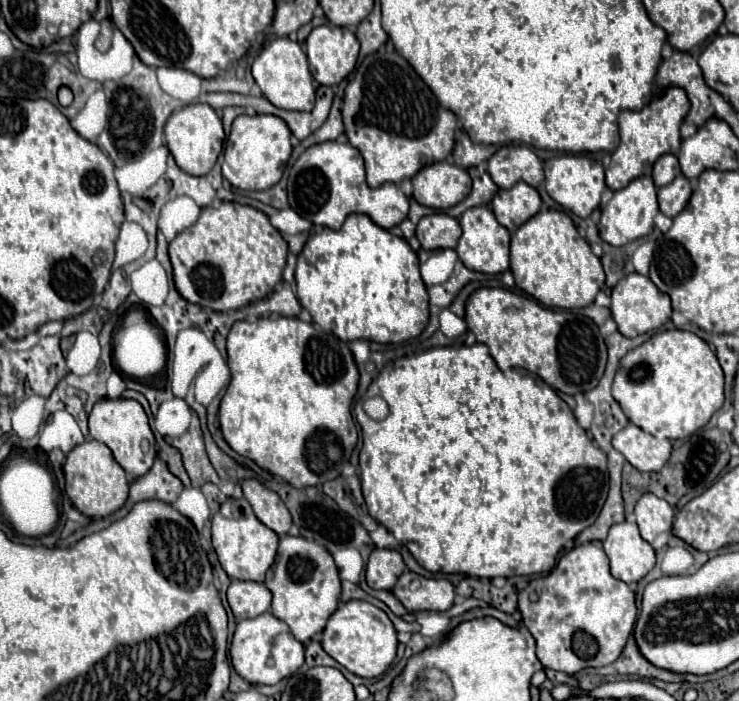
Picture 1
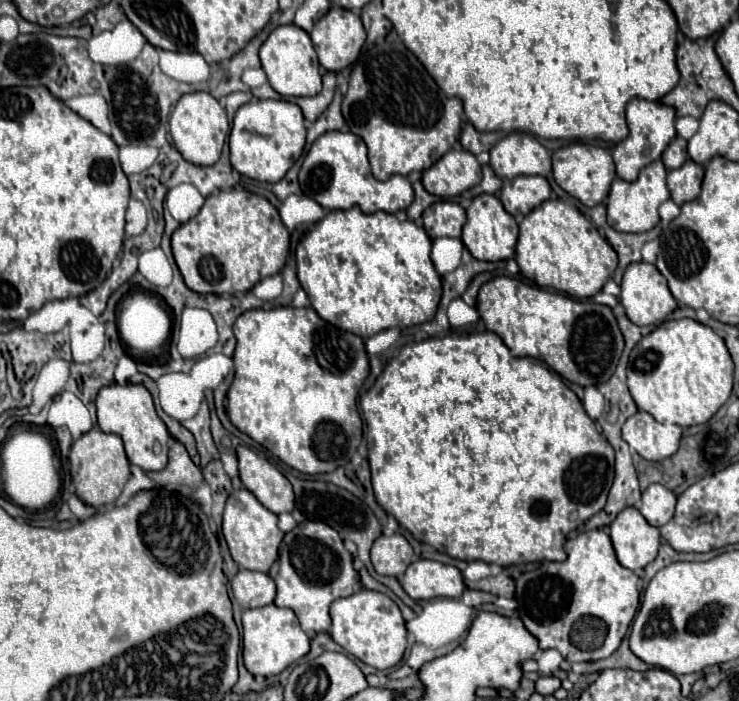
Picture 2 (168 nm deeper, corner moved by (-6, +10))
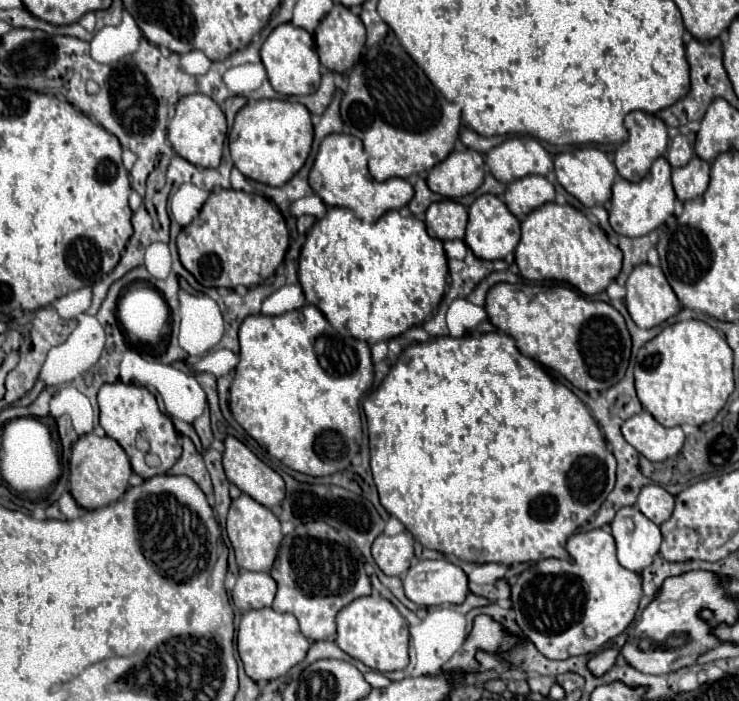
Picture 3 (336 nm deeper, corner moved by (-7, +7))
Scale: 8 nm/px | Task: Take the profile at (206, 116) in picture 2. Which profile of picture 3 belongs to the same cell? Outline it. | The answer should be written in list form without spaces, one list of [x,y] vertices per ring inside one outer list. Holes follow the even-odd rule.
[[[203,93],[185,95],[177,103],[175,117],[171,119],[171,123],[167,127],[167,137],[169,137],[175,153],[181,155],[183,159],[187,159],[189,163],[201,165],[201,167],[219,167],[223,143],[227,137],[227,121],[225,121],[221,107],[211,97],[207,97]]]

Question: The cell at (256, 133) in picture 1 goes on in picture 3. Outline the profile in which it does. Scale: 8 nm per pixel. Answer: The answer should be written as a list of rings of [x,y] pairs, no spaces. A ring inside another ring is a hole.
[[[259,99],[247,103],[237,115],[229,133],[229,149],[235,167],[249,179],[279,187],[299,171],[313,143],[311,113],[301,103],[281,99]]]

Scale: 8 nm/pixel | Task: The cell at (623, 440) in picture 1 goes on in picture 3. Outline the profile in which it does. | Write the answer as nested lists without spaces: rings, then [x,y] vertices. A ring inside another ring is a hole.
[[[641,411],[621,425],[621,433],[649,461],[663,461],[681,451],[685,433],[681,427],[663,427],[649,411]]]

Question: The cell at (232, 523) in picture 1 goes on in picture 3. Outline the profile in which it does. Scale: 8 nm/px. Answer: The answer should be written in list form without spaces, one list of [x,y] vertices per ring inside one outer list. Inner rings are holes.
[[[245,493],[231,503],[231,509],[227,515],[227,535],[235,549],[237,565],[245,571],[269,571],[283,539],[279,519],[267,507],[263,507],[261,503],[257,503]]]

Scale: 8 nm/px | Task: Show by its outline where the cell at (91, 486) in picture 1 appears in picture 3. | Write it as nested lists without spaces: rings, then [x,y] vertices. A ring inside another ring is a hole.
[[[87,433],[81,435],[73,445],[73,453],[69,459],[69,491],[77,505],[81,505],[83,509],[97,509],[115,503],[125,493],[131,475],[133,471],[129,459],[115,439]]]

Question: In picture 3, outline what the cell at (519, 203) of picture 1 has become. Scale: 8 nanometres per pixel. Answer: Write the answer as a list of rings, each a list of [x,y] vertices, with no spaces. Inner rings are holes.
[[[527,175],[523,179],[509,183],[505,189],[505,205],[519,221],[523,221],[539,205],[549,203],[553,199],[555,189],[541,175]]]

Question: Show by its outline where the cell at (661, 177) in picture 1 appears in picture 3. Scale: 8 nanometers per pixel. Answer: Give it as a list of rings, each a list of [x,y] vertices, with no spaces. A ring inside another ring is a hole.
[[[689,133],[689,135],[675,135],[669,143],[669,149],[667,149],[667,161],[671,163],[671,167],[683,167],[687,165],[687,161],[693,157],[693,141],[695,141],[695,135]]]

